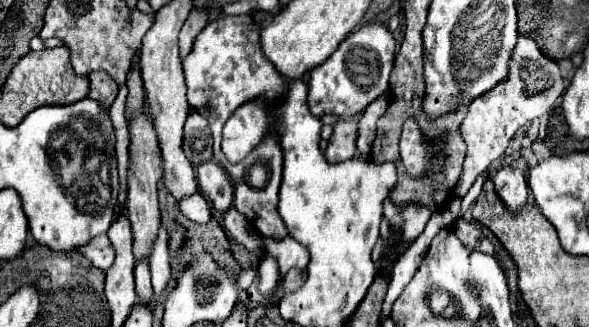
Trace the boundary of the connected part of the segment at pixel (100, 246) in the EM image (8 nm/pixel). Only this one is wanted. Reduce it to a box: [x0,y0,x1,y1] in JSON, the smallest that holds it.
[79,234,115,270]

